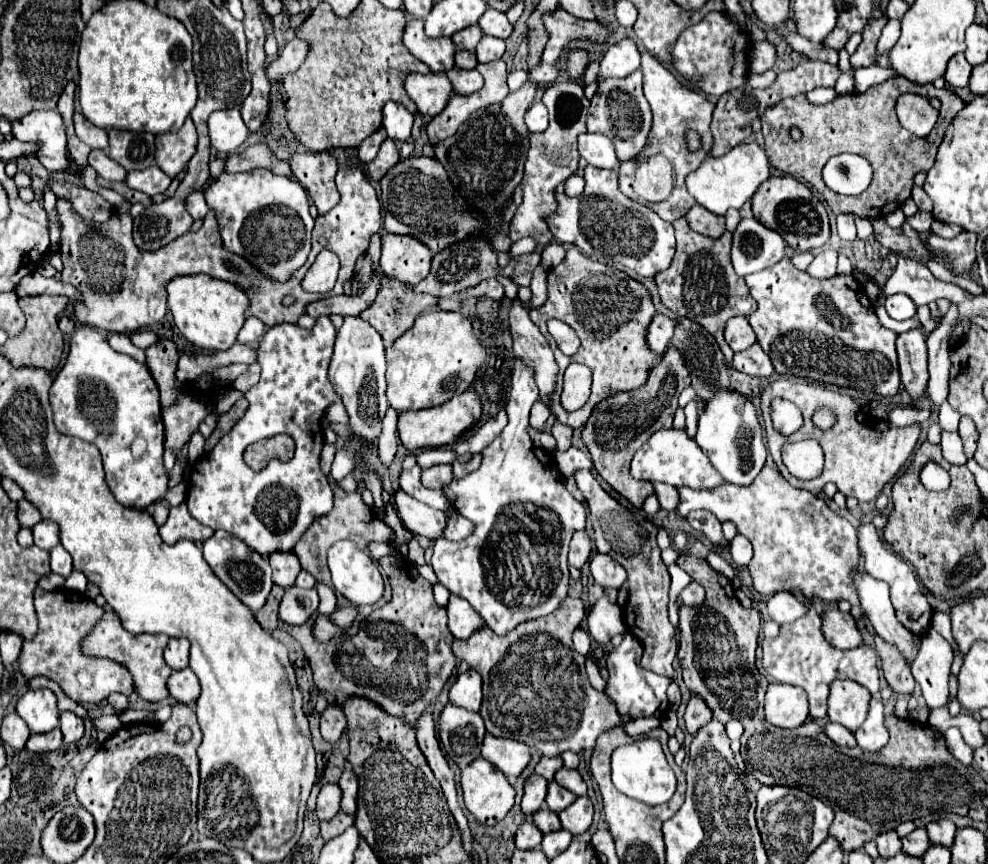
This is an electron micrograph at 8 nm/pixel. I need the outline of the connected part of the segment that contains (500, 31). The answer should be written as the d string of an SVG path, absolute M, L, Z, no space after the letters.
M487 9L481 19L479 19L479 27L483 29L485 35L491 35L491 37L499 37L499 39L507 39L513 31L511 23L507 21L505 13L499 13L495 9Z

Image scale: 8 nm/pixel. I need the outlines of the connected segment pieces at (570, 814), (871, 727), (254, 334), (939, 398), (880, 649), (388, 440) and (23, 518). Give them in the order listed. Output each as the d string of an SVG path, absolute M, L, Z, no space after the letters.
M577 797L577 801L559 813L561 825L571 835L581 835L591 827L593 803L589 797Z
M871 699L871 709L865 719L865 723L855 731L855 739L861 749L867 751L879 751L887 745L889 733L885 727L885 713L883 713L883 701Z
M247 317L243 329L237 335L239 343L257 343L261 339L261 335L265 333L265 325L257 319L257 317Z
M951 305L941 323L937 325L935 331L929 333L927 337L927 347L929 347L929 385L927 385L927 395L935 405L941 405L947 401L949 393L949 369L951 369L951 359L949 359L949 337L953 329L957 327L959 319L959 309L957 305Z
M875 637L875 649L881 657L887 683L895 689L895 693L911 695L915 689L915 679L909 665L903 661L903 655L897 649L891 649L891 645L887 645L887 641L883 641L881 637Z
M393 409L387 411L385 417L385 427L383 427L383 437L379 439L379 459L383 465L391 465L391 459L395 457L399 437L397 437L397 415Z
M21 499L19 501L19 521L21 521L21 527L33 527L41 521L41 513L27 499Z

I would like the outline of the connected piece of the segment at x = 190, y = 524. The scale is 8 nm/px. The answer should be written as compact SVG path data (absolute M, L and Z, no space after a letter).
M185 503L171 507L169 519L159 527L159 535L167 545L177 543L179 539L191 539L191 541L203 543L207 537L211 537L211 533L213 533L213 529L201 525L199 521L195 521L189 515Z

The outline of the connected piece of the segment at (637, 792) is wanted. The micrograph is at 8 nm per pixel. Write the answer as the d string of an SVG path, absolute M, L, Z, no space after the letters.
M655 739L635 741L631 745L623 745L623 747L615 749L613 759L611 759L611 767L613 767L615 787L621 793L625 793L627 797L643 801L647 805L657 806L668 802L676 790L674 772L665 761L665 755L663 755L659 741L655 741Z

